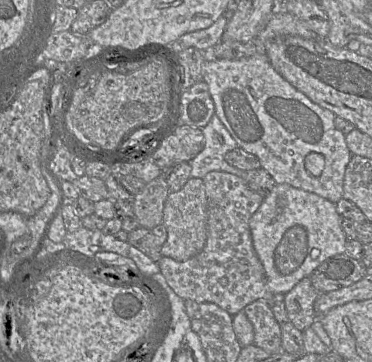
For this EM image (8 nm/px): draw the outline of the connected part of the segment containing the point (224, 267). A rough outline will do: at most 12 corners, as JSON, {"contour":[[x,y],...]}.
{"contour":[[211,171],[205,246],[162,256],[183,300],[232,316],[273,301],[253,248],[251,216],[265,197]]}

